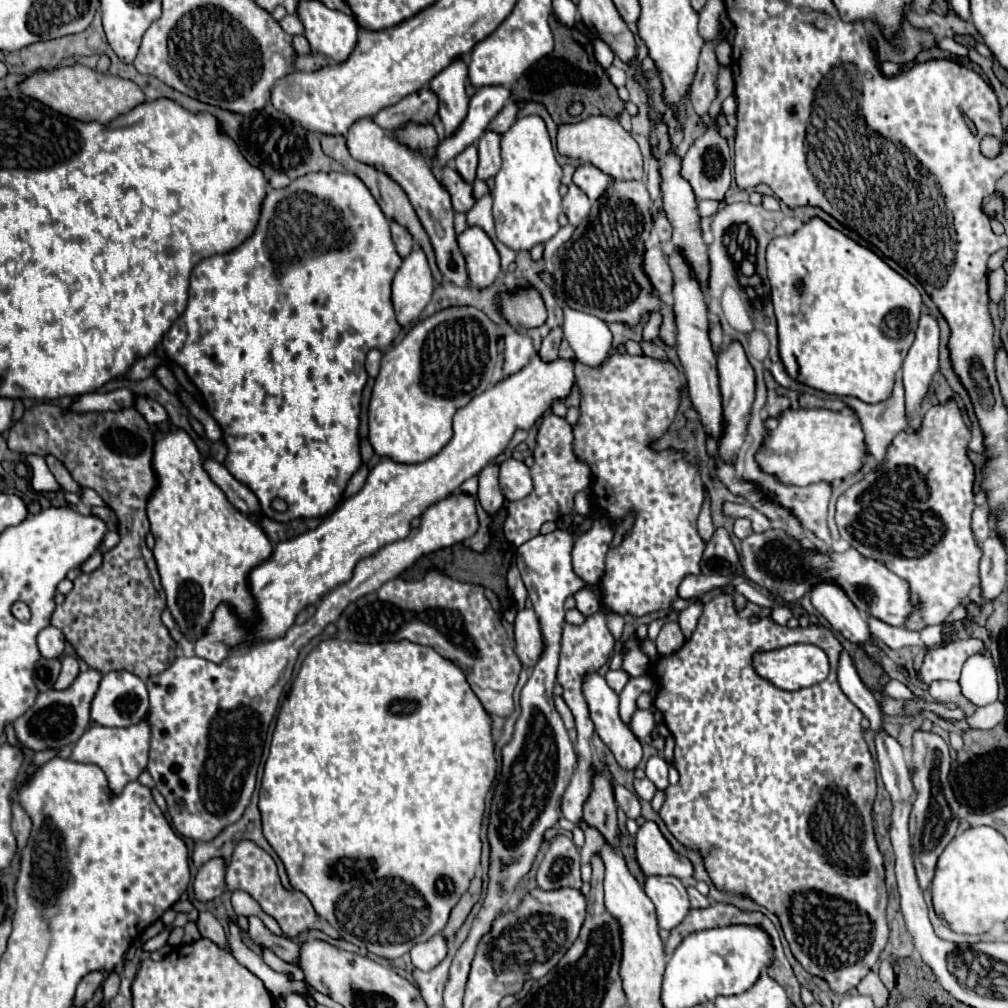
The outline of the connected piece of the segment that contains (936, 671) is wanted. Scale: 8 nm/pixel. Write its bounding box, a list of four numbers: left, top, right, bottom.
[919,637,991,685]

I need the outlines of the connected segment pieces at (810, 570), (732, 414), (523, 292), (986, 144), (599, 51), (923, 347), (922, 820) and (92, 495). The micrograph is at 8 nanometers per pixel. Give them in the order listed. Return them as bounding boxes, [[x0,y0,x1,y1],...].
[[741,527,917,625],[717,341,755,461],[497,285,547,333],[981,137,1001,157],[595,41,613,69],[903,313,939,429],[909,731,959,889],[79,487,105,509]]

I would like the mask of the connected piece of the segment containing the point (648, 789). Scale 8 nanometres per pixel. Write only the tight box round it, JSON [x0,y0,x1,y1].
[635,777,657,801]

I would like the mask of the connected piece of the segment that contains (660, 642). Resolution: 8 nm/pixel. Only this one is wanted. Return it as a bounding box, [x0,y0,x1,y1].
[655,621,685,655]

